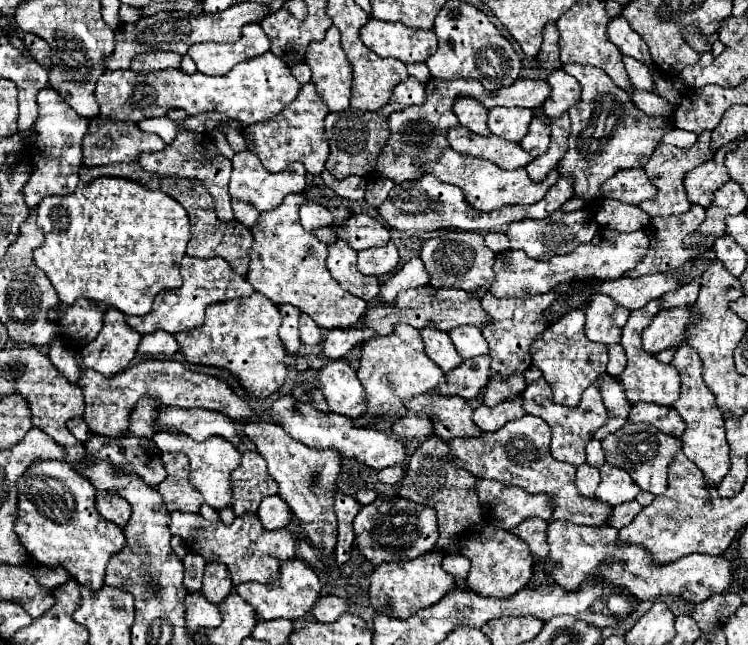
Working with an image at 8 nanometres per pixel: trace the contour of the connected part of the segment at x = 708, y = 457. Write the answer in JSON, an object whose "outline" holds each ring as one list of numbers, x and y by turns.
{"outline":[[683,344,677,348,677,352,671,360,671,366,675,366,681,374,681,396,673,408,679,412,679,416,687,424,687,430,683,434,683,452,691,462,695,462,699,466,699,470,705,474,705,480,709,482,709,486,715,486,725,478,725,474,731,468,729,444,725,440,723,414,713,400,713,392,709,392,709,388,705,386,705,382,701,378,701,370,703,370,701,358,689,344]]}

